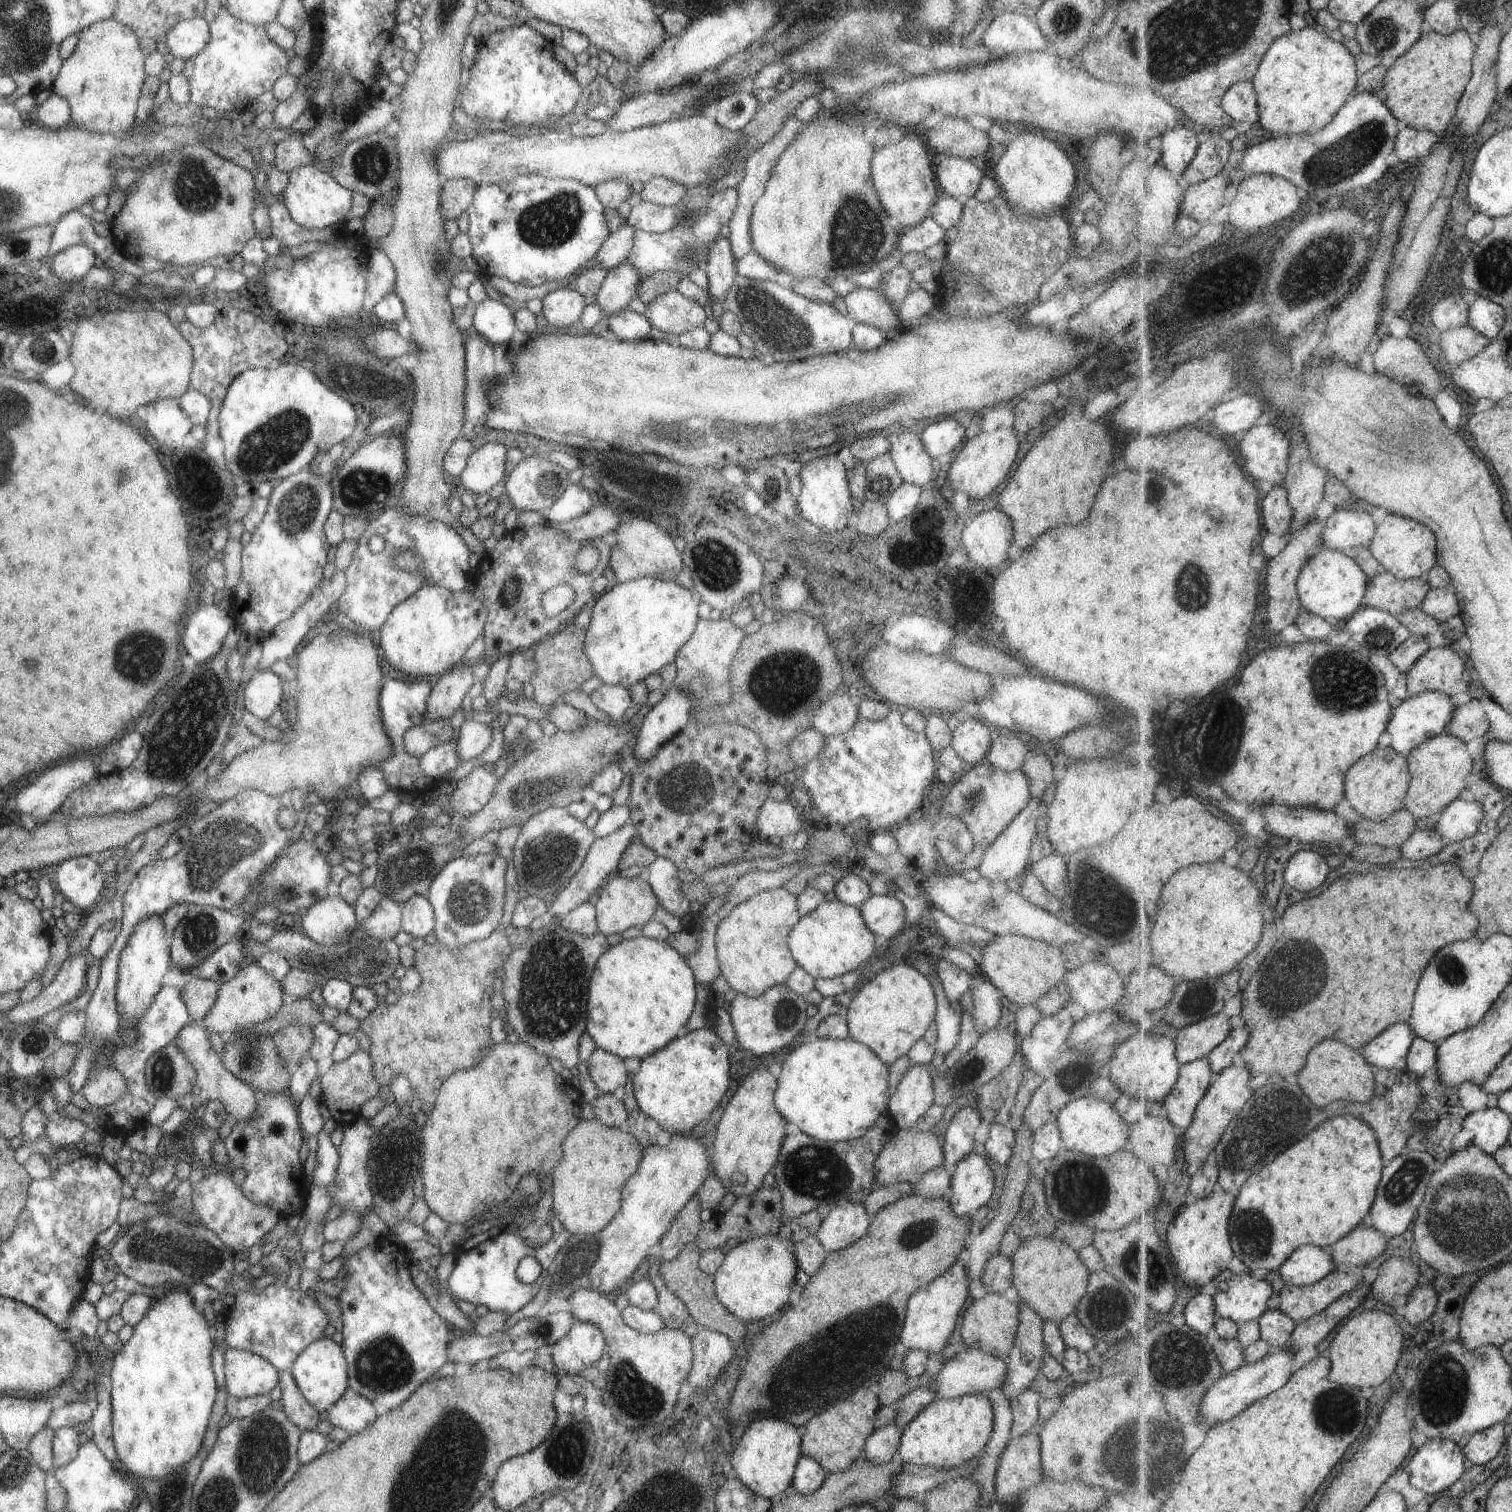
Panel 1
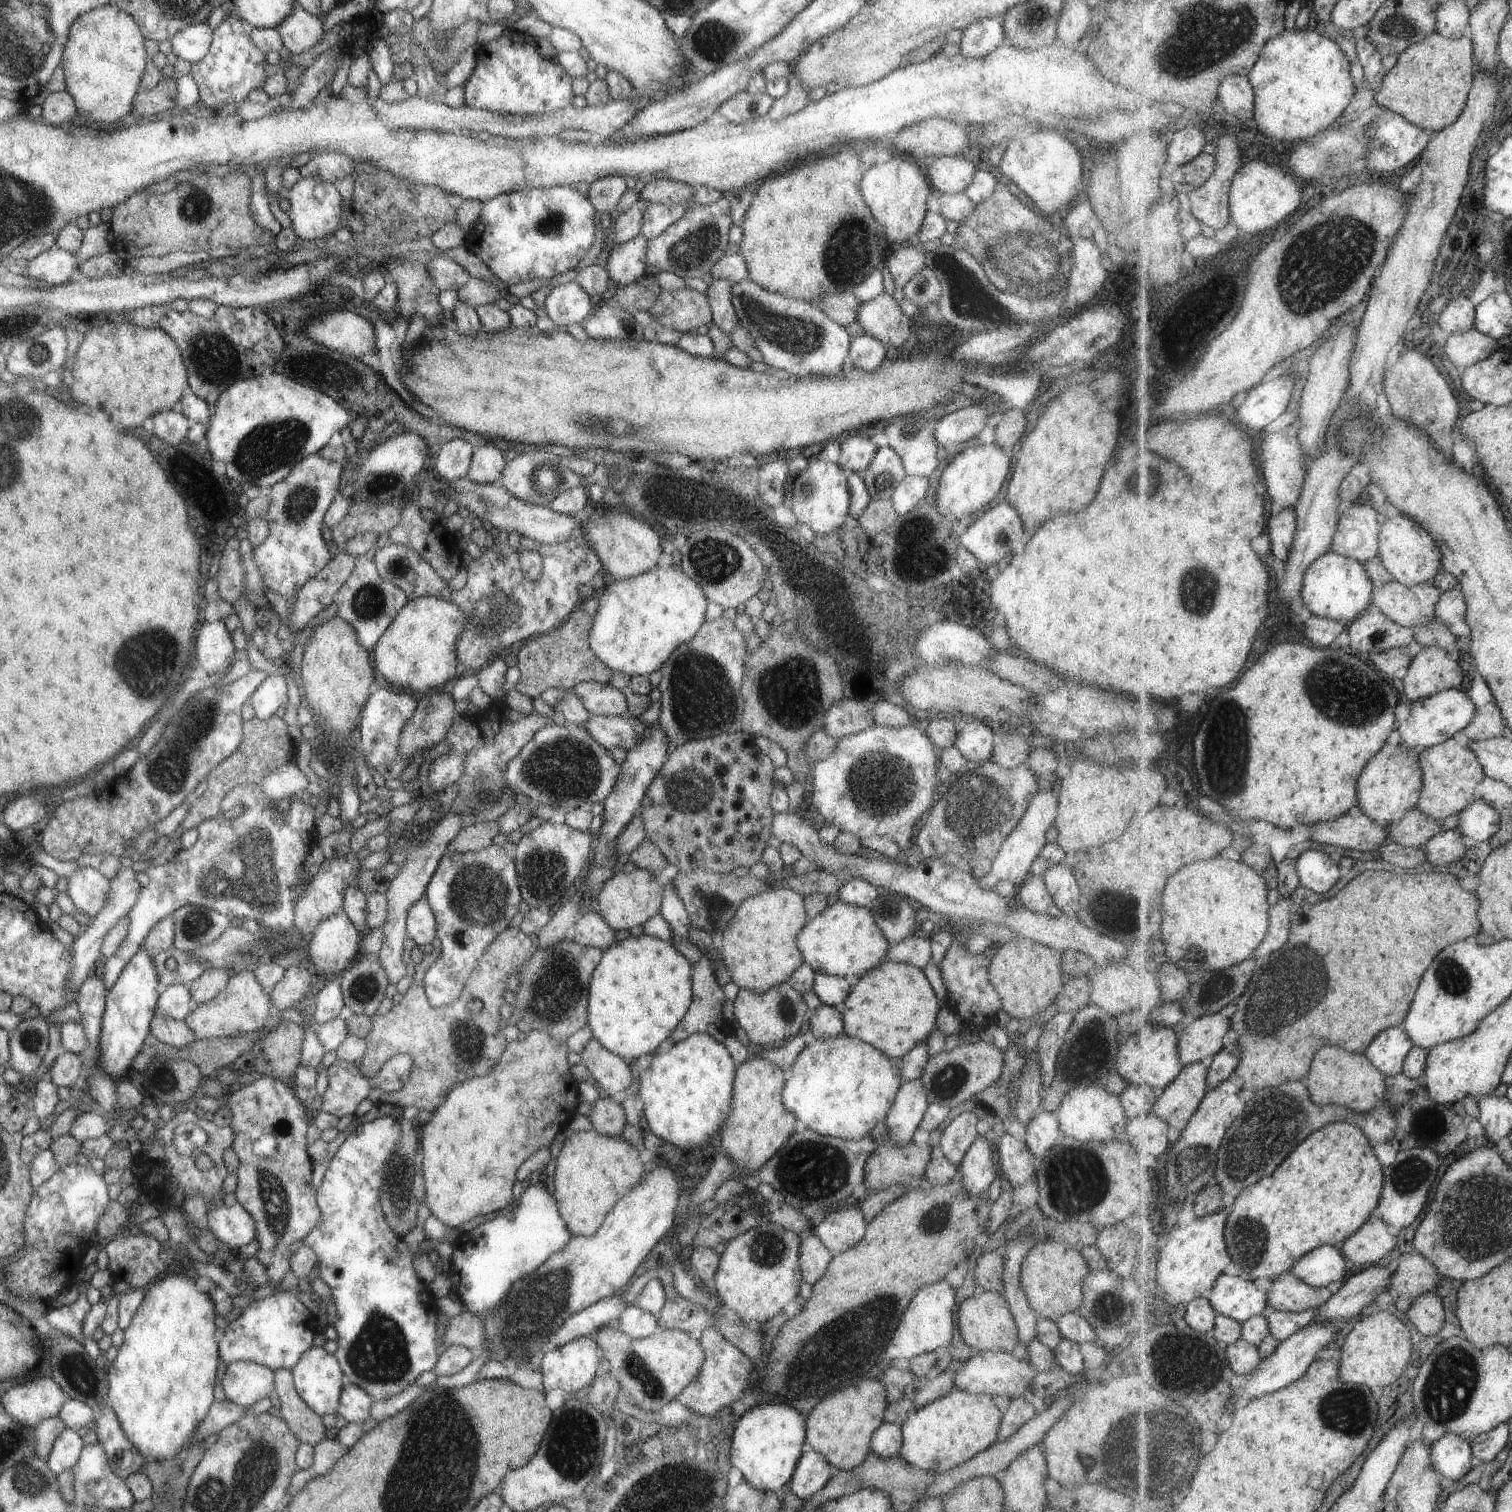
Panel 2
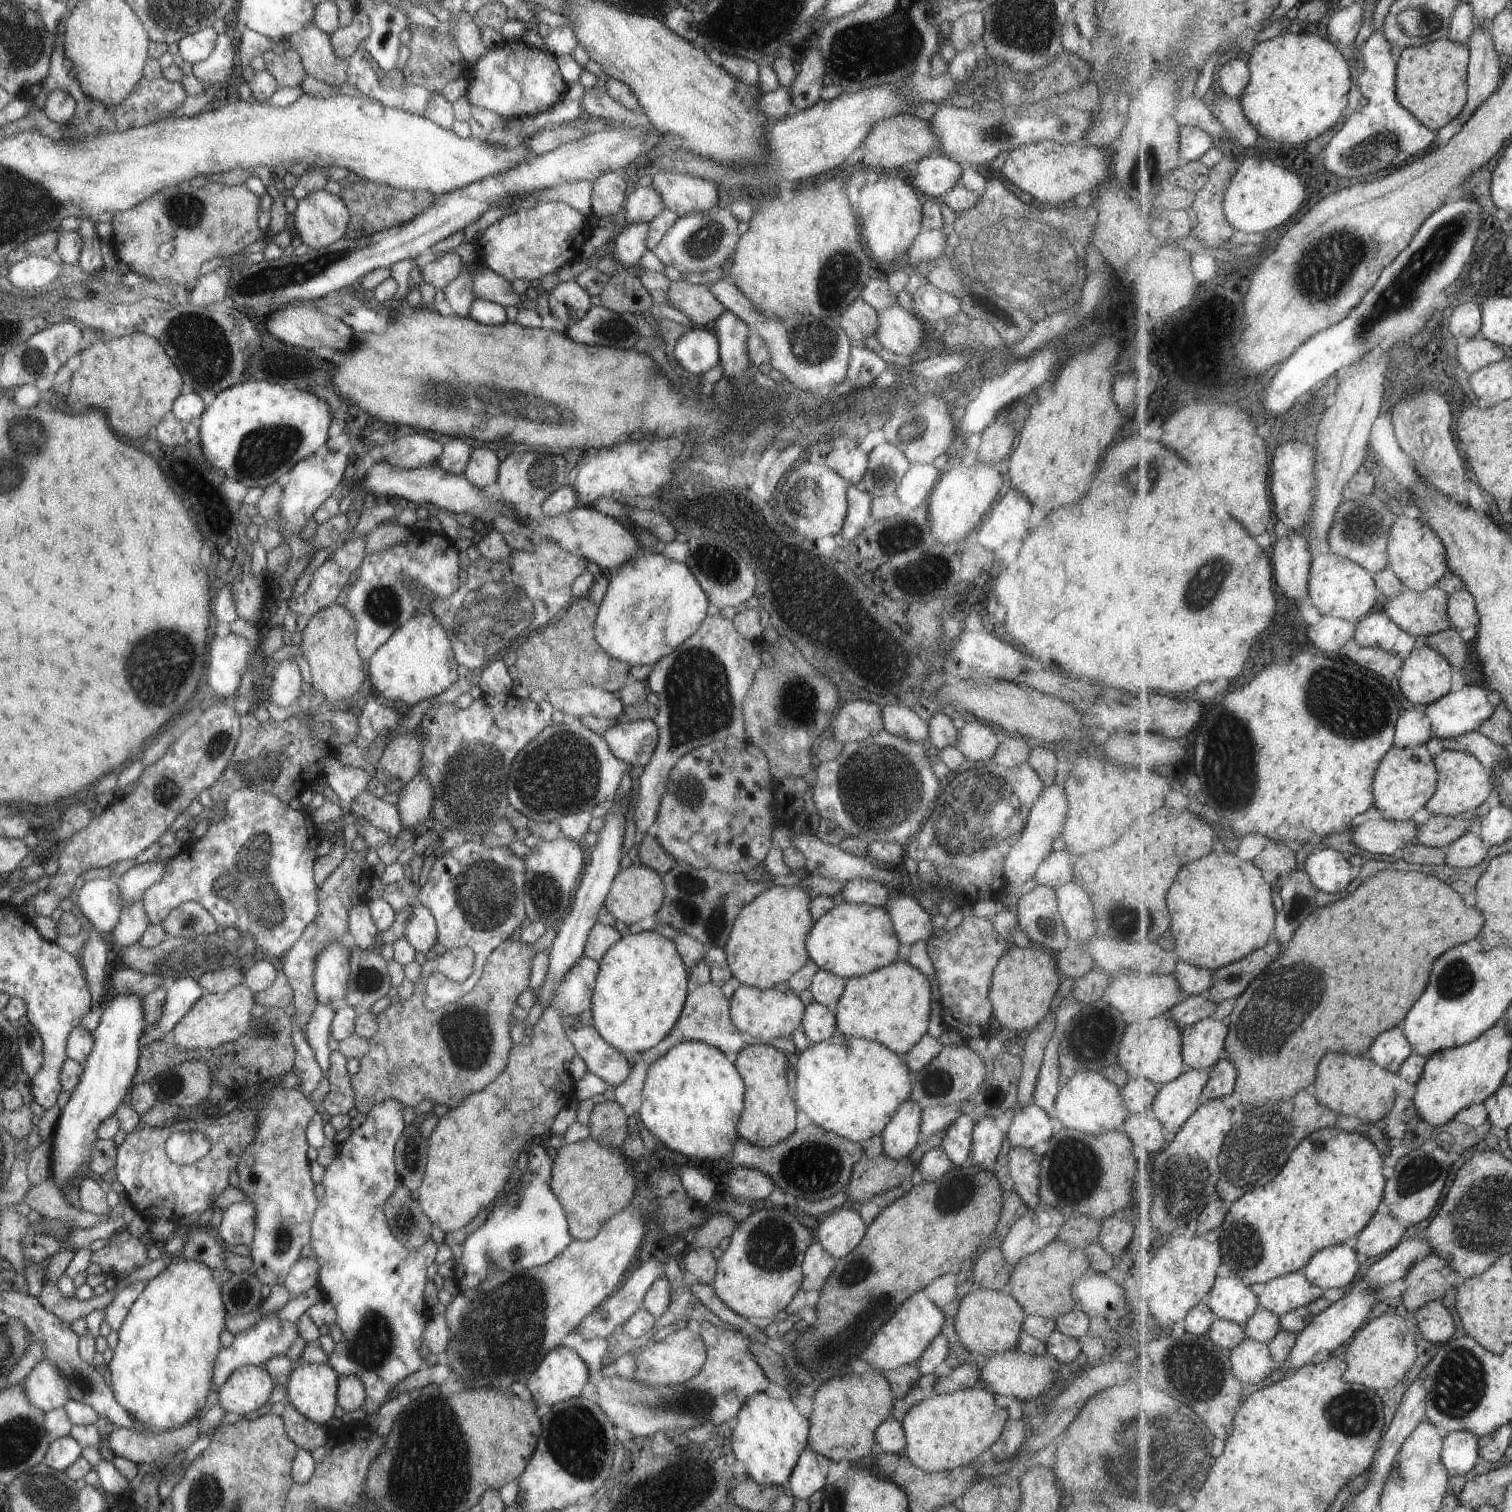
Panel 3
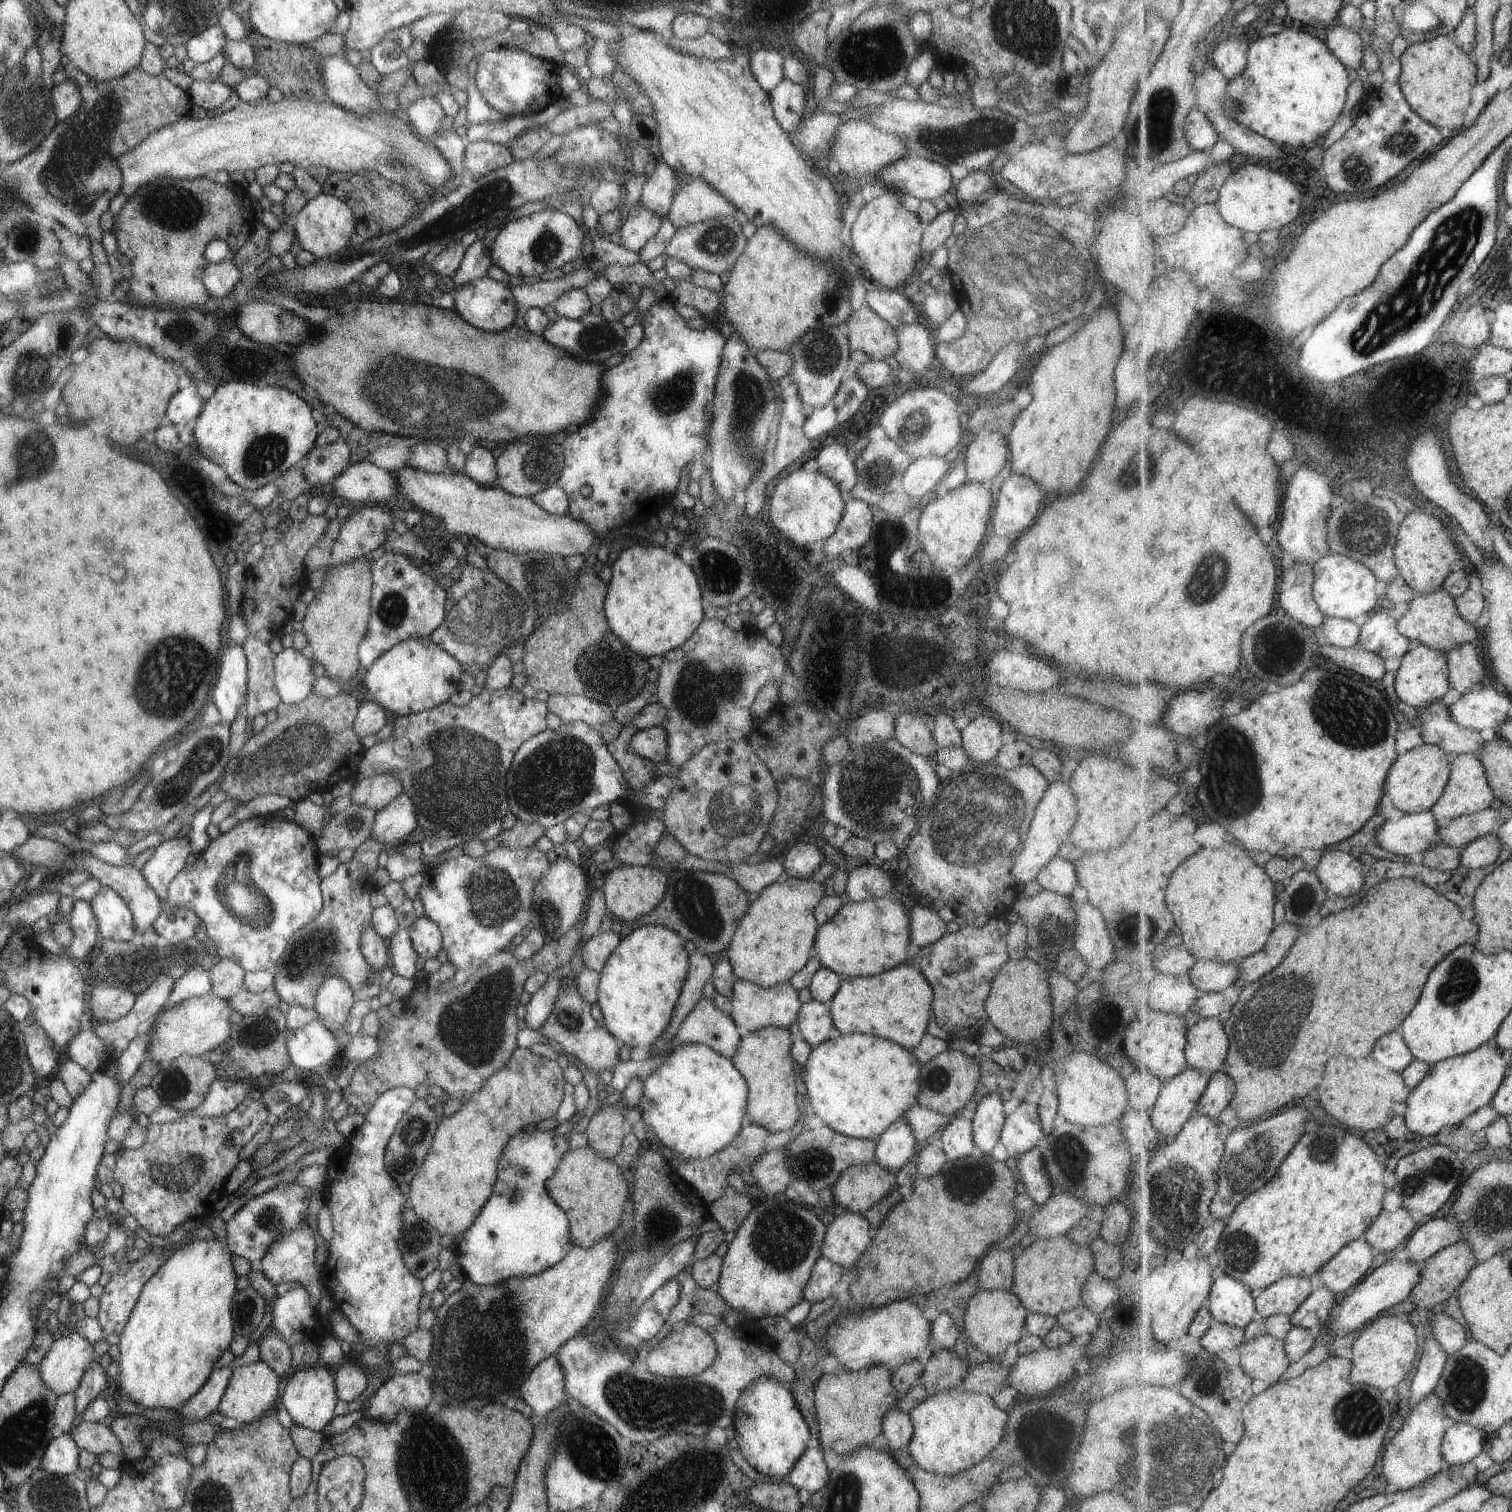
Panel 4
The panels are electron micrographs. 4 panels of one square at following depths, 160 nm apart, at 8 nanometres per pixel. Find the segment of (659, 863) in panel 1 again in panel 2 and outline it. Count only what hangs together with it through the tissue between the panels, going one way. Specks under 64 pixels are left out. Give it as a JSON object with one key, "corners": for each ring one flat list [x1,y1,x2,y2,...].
{"corners":[[668,864,659,876,655,876,662,886,662,899,658,912,661,918,664,918,669,923,671,938,685,940,688,939,688,929,691,922,672,885,675,874,674,866]]}

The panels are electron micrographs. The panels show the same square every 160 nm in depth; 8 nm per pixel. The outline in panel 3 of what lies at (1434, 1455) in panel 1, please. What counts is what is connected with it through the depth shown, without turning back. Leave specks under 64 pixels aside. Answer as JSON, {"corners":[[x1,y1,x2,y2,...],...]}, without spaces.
{"corners":[[1457,1431,1444,1438,1443,1464,1451,1476,1471,1472,1480,1456,1480,1437,1471,1431]]}

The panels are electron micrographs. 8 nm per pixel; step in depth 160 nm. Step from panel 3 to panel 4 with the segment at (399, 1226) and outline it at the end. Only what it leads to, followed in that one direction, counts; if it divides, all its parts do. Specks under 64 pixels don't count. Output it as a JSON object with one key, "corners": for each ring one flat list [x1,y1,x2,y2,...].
{"corners":[[406,1204,402,1213,401,1239,398,1244,405,1269,419,1281,438,1268,440,1235,415,1217]]}

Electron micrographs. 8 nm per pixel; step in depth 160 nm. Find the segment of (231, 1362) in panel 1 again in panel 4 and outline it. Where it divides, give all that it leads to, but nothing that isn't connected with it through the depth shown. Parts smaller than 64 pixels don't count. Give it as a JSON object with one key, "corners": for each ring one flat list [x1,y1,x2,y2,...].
{"corners":[[260,1360,234,1368,223,1396,217,1404,217,1411,221,1412,223,1417,235,1419,235,1421,244,1424,260,1418,263,1414,274,1411,278,1406,279,1380,280,1377]]}

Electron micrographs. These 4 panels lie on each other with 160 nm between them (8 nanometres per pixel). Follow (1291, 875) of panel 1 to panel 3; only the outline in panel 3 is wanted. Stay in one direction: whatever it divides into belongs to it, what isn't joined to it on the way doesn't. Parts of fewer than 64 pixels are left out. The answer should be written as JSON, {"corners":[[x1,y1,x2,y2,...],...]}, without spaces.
{"corners":[[1333,849,1313,851,1306,859,1304,869,1319,891,1336,896,1349,888,1357,874,1347,857]]}

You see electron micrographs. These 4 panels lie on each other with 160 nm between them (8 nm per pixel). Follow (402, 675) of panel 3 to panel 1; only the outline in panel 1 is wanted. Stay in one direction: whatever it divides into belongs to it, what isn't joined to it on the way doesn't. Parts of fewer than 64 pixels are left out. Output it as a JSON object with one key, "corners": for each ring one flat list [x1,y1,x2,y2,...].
{"corners":[[423,585,395,606,379,627,376,632,379,636,379,648,393,670,407,676,435,676,461,662,462,654,482,633,486,616,487,610,470,595,468,587,463,591,452,591,439,585]]}

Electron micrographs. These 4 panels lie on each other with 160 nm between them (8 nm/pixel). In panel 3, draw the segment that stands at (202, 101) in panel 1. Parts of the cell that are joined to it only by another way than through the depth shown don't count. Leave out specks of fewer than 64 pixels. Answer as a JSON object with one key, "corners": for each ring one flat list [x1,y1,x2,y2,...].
{"corners":[[225,32,219,33,209,56,192,65,191,75,204,84,205,89,213,84,222,88,227,86,227,78,233,72,233,59,239,58,227,38]]}

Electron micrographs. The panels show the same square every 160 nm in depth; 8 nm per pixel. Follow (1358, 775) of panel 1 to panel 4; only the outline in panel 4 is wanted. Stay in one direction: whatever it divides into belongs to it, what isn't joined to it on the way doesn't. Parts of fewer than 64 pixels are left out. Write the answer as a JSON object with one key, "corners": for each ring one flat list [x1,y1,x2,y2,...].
{"corners":[[1426,743,1399,756,1387,776,1385,799,1407,814,1432,811,1446,793,1447,782,1450,782,1451,758,1441,747]]}

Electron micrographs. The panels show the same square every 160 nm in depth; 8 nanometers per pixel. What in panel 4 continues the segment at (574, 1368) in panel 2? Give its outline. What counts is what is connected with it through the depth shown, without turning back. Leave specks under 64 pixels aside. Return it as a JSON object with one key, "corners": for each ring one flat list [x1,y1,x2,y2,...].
{"corners":[[551,1354,531,1370,519,1388,519,1395,534,1416,544,1415,568,1402,565,1385,559,1360,556,1354]]}

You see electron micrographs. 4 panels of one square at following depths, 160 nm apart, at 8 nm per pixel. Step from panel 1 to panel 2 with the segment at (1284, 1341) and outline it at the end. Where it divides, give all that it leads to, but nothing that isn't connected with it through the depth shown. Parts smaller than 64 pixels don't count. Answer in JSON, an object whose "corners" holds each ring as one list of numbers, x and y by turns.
{"corners":[[1267,1307,1264,1310,1264,1315,1268,1320,1270,1331,1275,1335,1275,1338,1278,1338,1280,1341,1284,1341,1292,1334,1313,1324,1318,1320,1319,1314,1319,1309,1309,1309,1300,1313,1278,1311,1273,1307]]}

